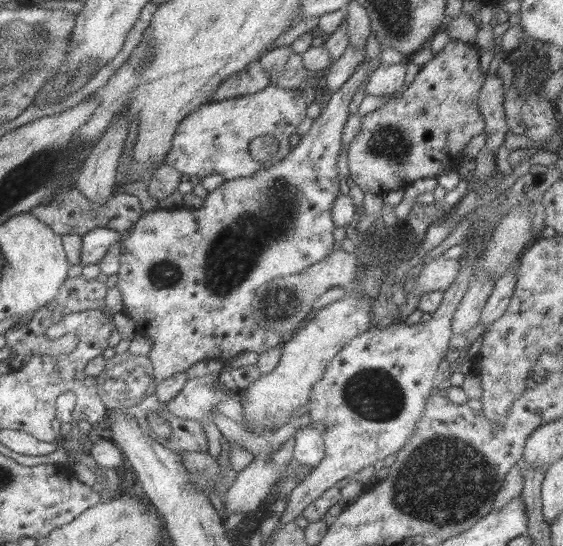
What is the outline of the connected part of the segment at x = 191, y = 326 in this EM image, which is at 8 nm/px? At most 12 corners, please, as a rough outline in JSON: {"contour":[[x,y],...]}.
{"contour":[[363,58],[283,160],[120,240],[153,382],[282,343],[255,290],[333,249]]}

